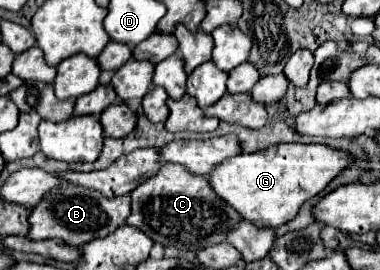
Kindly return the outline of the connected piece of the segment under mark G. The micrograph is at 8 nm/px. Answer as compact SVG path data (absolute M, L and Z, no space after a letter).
M281 143L257 153L235 155L211 171L215 193L257 227L279 227L297 217L301 205L319 195L339 173L355 163L349 151L321 143Z

